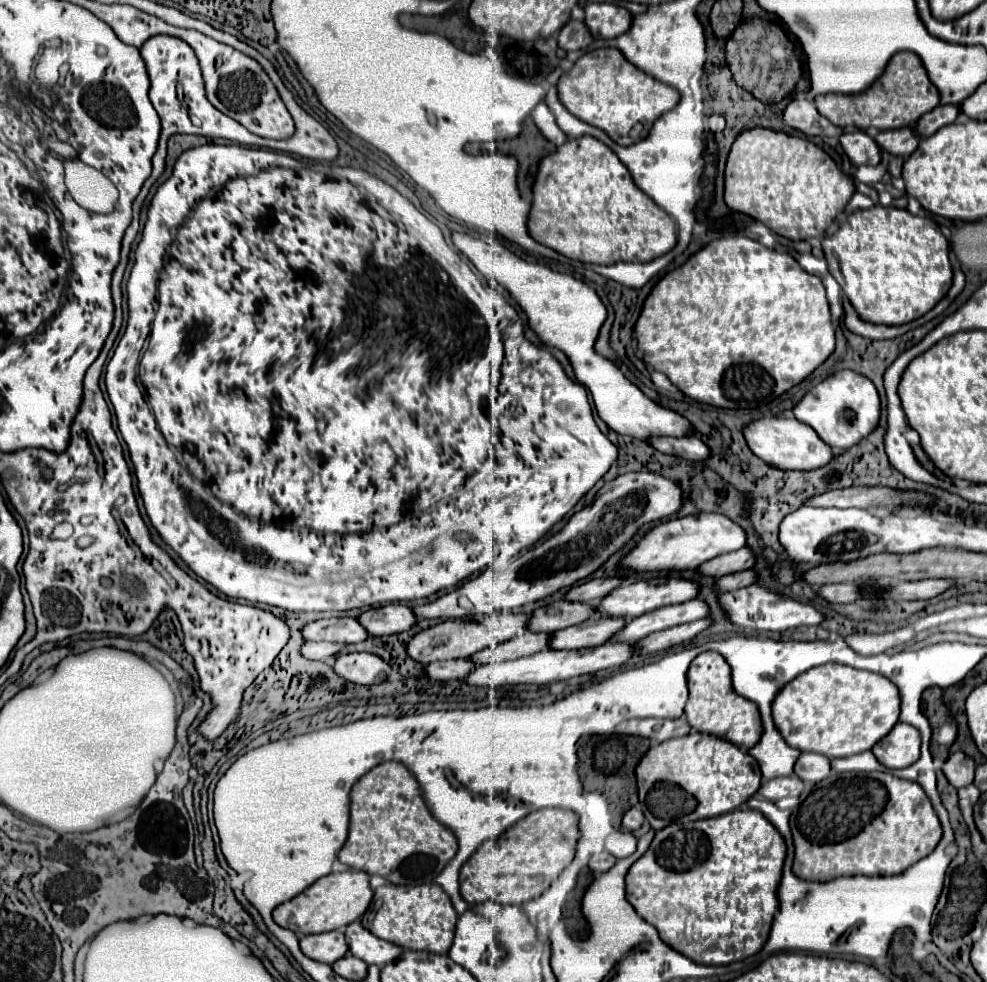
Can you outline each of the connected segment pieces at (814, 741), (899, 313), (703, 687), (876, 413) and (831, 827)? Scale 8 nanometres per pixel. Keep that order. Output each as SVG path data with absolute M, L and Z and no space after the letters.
M824 664L788 682L772 704L772 716L792 748L842 758L870 750L896 726L900 718L900 692L880 674L844 664Z
M894 206L856 210L840 222L832 238L823 239L822 247L830 274L838 280L860 318L874 324L912 322L932 310L952 286L948 240L932 218L914 216L908 210Z
M702 652L700 656L694 658L688 670L688 688L690 688L690 698L686 702L686 718L692 730L720 736L724 740L730 740L742 750L748 750L760 742L762 736L762 720L760 720L760 710L756 708L754 702L738 696L732 688L732 676L730 676L730 666L728 662L716 654L716 652Z
M840 370L812 388L794 406L794 414L800 422L812 426L826 444L830 444L832 448L848 450L862 438L866 438L872 430L876 430L880 422L880 394L872 380L868 380L866 376L852 370Z
M830 772L814 790L792 808L790 828L796 856L794 874L804 880L828 882L838 876L892 876L904 872L914 862L928 856L942 838L938 814L926 792L912 780L900 780L886 772Z

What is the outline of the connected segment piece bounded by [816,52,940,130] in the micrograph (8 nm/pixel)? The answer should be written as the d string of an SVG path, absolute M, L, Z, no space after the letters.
M900 52L894 54L884 70L884 74L866 90L860 94L826 94L816 98L818 112L832 120L832 124L846 128L856 126L858 130L866 130L870 126L878 130L892 130L902 126L914 126L920 116L926 112L932 112L940 104L940 92L930 82L926 68L922 60L914 52Z

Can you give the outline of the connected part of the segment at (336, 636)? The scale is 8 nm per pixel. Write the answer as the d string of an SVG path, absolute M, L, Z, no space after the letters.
M328 618L304 626L304 640L328 640L338 644L354 644L368 640L368 630L356 618Z

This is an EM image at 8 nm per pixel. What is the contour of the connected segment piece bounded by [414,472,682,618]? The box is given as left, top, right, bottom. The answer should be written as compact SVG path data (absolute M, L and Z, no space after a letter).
M630 472L630 474L622 474L622 476L614 478L612 482L604 484L600 488L600 492L596 494L596 502L590 504L590 506L586 506L584 510L576 512L558 534L554 534L552 538L544 540L542 544L530 548L526 554L514 558L510 562L510 566L504 566L504 568L492 568L490 566L480 576L468 580L466 584L462 584L454 592L444 594L436 602L428 602L424 606L416 606L414 612L420 618L464 618L464 616L474 616L474 614L488 614L488 612L494 612L494 610L520 608L520 606L524 606L528 602L538 602L542 598L552 596L554 592L558 592L562 588L574 586L578 580L588 578L604 562L608 562L612 554L616 554L618 550L622 550L638 534L638 530L646 522L664 520L664 518L676 514L680 508L682 508L682 488L678 484L674 484L672 480L668 480L664 476L658 476L658 474L652 474L652 472Z

